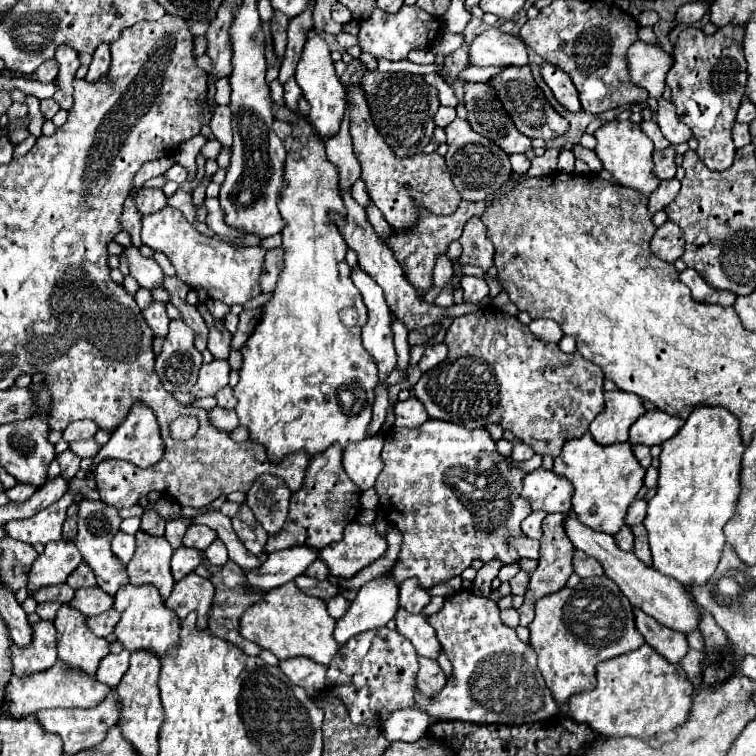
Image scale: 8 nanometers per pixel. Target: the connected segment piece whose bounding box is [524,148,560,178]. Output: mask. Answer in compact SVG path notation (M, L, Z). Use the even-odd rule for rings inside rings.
M550 148L550 150L546 150L542 156L536 156L536 158L532 160L530 170L528 170L524 176L526 176L526 178L534 178L534 176L546 176L546 174L552 174L552 172L556 170L558 154L560 154L560 150Z

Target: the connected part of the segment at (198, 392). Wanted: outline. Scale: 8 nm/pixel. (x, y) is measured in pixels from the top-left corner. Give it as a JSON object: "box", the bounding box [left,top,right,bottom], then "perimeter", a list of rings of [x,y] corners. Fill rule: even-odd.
{"box":[190,360,230,398],"perimeter":[[[212,360],[210,364],[204,364],[204,366],[200,368],[198,382],[192,386],[190,394],[192,394],[194,398],[214,396],[220,388],[224,388],[224,386],[228,384],[228,374],[230,374],[228,362]]]}

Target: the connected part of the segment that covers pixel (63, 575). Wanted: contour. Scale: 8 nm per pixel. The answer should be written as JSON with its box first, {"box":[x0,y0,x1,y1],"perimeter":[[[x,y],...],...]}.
{"box":[26,542,82,594],"perimeter":[[[52,542],[46,544],[46,550],[36,558],[30,568],[26,590],[28,594],[38,592],[40,588],[60,586],[66,582],[68,574],[82,562],[82,556],[74,542]]]}

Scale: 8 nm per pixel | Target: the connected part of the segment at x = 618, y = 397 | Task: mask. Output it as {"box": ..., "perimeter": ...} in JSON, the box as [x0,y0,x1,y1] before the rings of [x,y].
{"box":[590,390,644,446],"perimeter":[[[622,390],[604,392],[604,410],[590,424],[590,434],[602,446],[626,442],[632,422],[644,414],[644,410],[636,394]]]}

